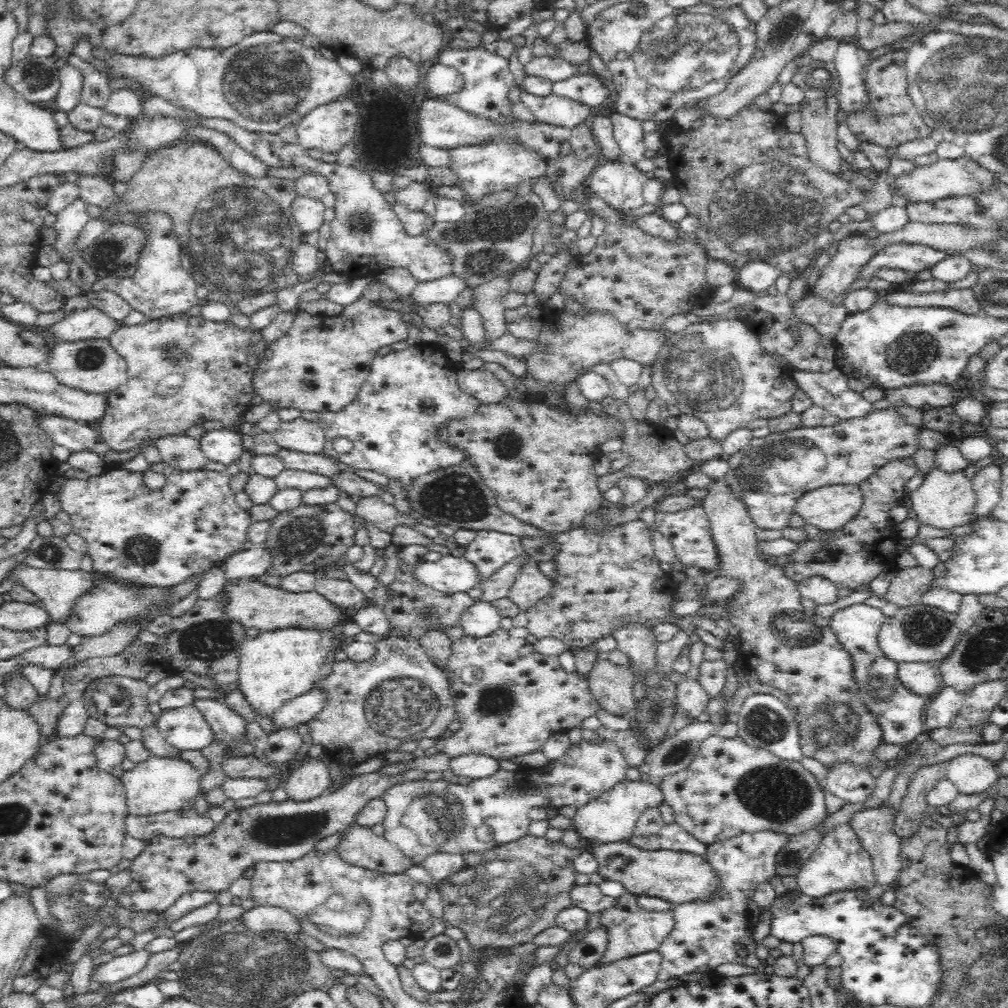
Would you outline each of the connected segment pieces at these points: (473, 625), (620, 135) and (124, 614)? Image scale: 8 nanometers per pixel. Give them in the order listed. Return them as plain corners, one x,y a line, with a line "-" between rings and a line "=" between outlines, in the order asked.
478,601
462,613
458,626
462,627
464,637
488,638
498,630
500,619
496,607
492,607
489,602
=
618,111
610,114
608,118
612,123
614,141
620,149
621,161
635,163
645,157
644,151
647,147
644,144
641,121
=
96,573
94,576
95,588
84,592
74,602
70,616
66,620
49,619
44,627
51,623
60,623
68,628
70,633
81,638
91,636
104,636
104,633
111,631
117,622
134,621
140,625
140,631
147,629
147,626
157,616
170,615
170,610
182,598
169,598
173,593
171,587
145,586
145,584
121,584
117,580
111,580
107,576

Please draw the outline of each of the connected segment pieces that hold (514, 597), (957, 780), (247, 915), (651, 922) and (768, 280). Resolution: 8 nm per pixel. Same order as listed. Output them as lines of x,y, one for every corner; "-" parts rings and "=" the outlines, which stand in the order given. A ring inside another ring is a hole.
528,560
520,569
507,597
510,601
514,601
520,611
526,612
542,597
547,597
552,587
553,580
542,573
536,563
=
962,754
946,764
945,778
950,780
962,795
978,795
990,789
1000,777
995,764
974,754
=
253,906
244,910
236,920
251,932
276,931
285,935
296,935
301,932
296,918
276,906
=
626,893
617,898
613,907
600,907
600,928
606,930
606,950
602,958
596,962
596,967
613,963
626,957
636,956
638,953
658,951
662,941
672,932
675,923
670,911
647,911
636,900
634,893
=
762,261
746,263
736,273
736,280
746,288
756,294
763,294
767,288
775,284
782,275
775,266

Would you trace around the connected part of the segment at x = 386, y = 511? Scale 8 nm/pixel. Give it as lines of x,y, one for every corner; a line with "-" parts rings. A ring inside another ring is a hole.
378,495
356,499
355,511
361,518
372,522
376,528
384,532
392,533
396,524
404,524
404,526
416,524
416,520
408,516
400,516
394,506
388,506

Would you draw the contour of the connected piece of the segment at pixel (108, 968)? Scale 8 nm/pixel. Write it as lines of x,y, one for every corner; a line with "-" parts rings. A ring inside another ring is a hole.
142,949
126,955
115,956
106,963
94,966
90,972
90,982
92,982
93,988
110,986
129,976
134,976
144,968
149,956
150,953

